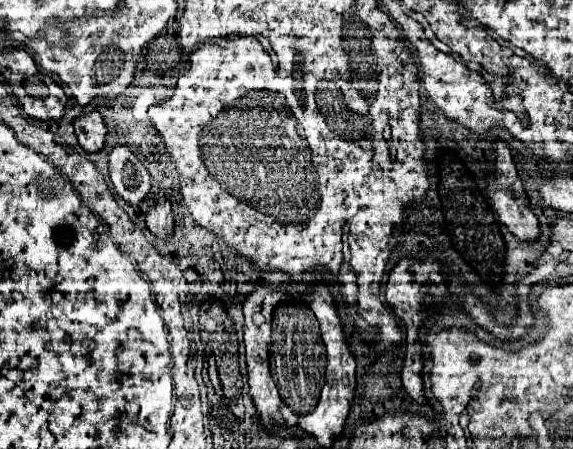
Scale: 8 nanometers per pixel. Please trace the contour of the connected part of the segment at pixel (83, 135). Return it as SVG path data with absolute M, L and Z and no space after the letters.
M92 111L88 115L80 115L74 121L74 129L76 129L76 137L78 143L82 145L82 149L86 153L96 153L104 147L104 139L106 139L106 125L100 117L98 111Z

